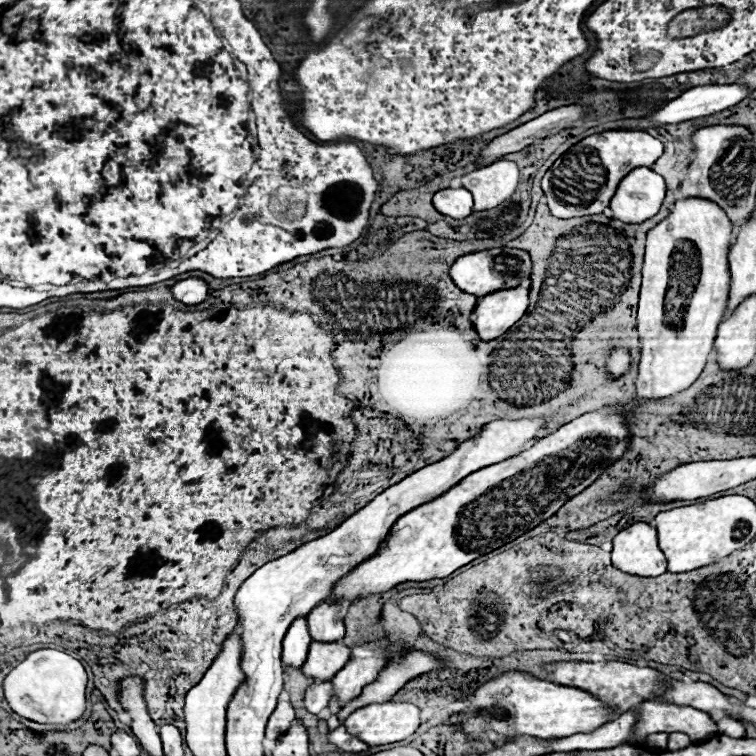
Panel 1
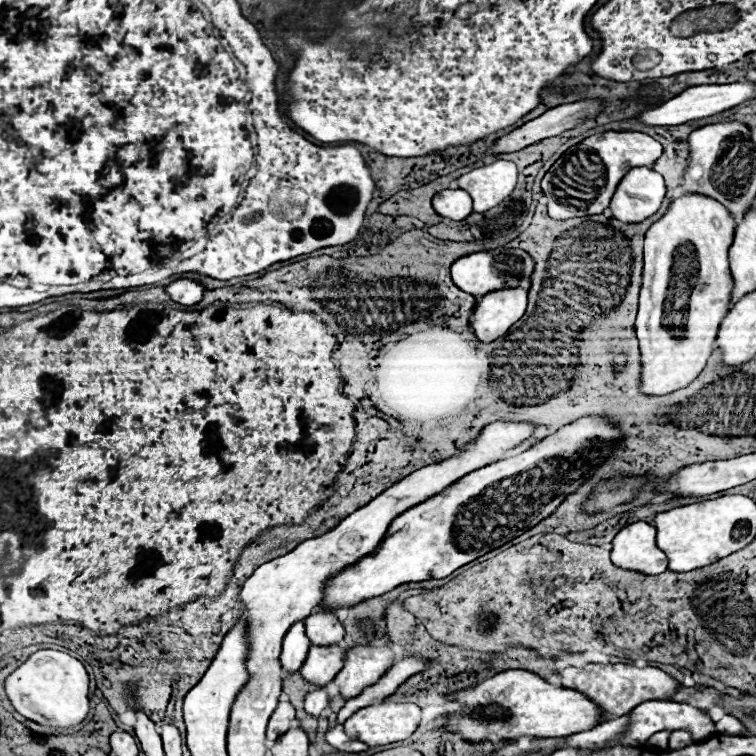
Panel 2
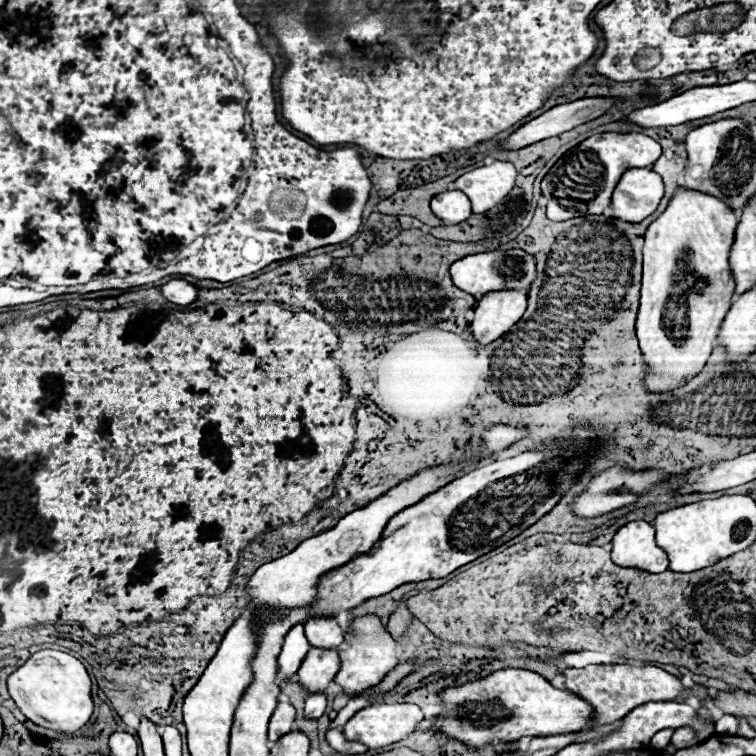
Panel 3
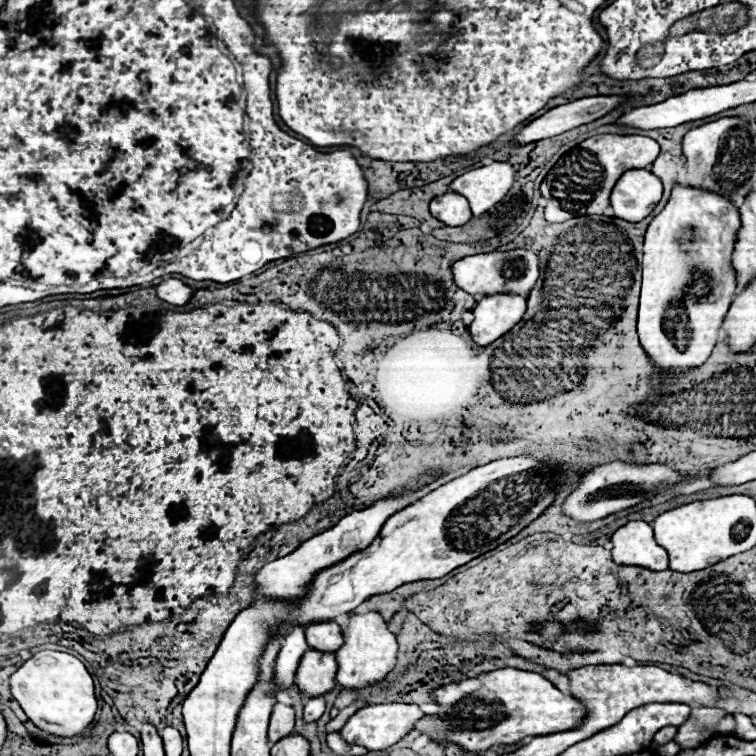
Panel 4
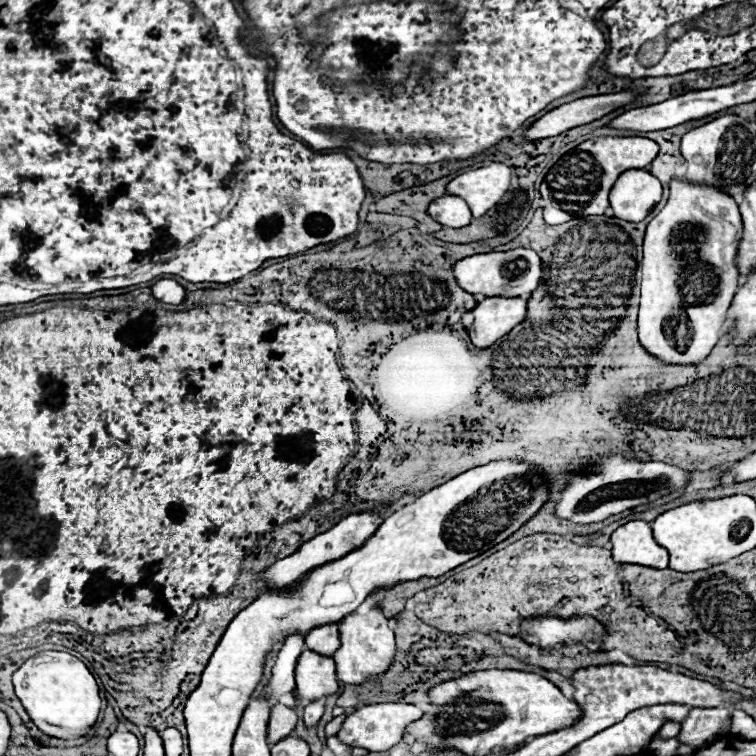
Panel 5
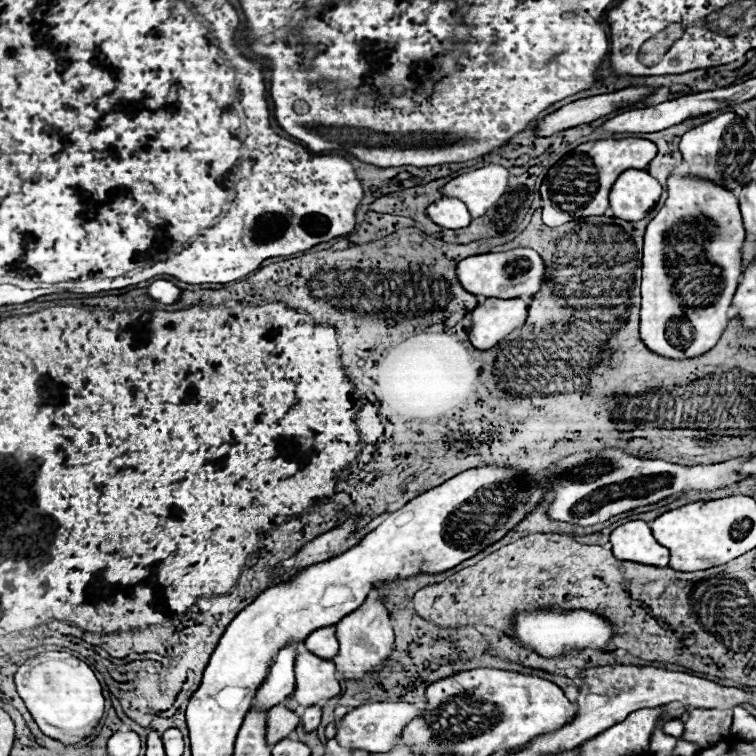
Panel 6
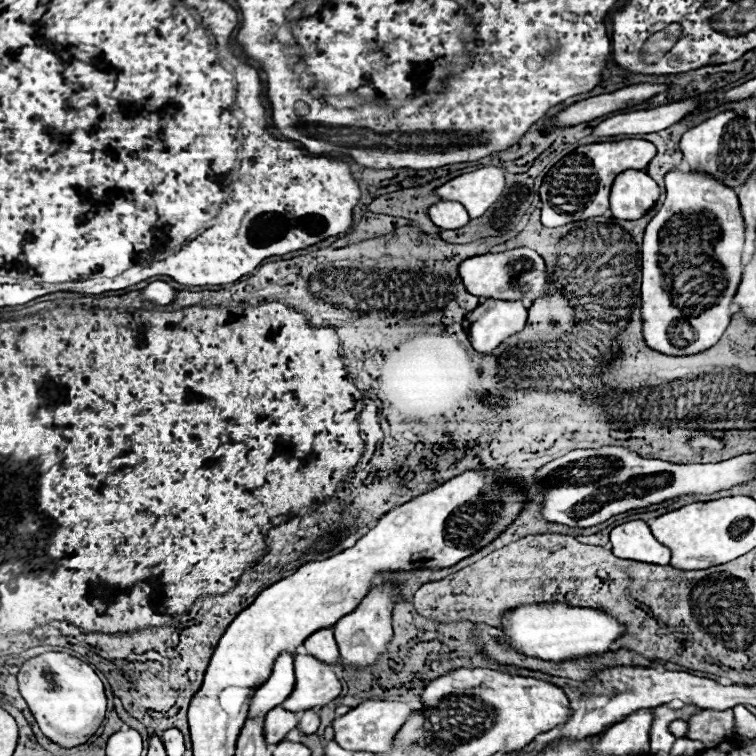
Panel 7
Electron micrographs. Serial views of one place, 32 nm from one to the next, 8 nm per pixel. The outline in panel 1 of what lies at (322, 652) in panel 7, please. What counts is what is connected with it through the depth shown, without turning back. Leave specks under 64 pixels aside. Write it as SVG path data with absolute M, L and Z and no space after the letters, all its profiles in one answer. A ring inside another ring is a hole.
M318 604L308 614L308 630L314 642L340 642L344 638L344 622L340 620L338 612L344 604Z

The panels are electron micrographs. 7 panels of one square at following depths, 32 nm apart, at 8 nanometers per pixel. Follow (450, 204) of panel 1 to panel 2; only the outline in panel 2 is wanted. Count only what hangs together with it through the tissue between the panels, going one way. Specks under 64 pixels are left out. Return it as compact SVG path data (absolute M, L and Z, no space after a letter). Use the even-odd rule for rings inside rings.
M442 190L432 198L432 208L438 216L452 222L466 220L472 214L472 198L464 190Z

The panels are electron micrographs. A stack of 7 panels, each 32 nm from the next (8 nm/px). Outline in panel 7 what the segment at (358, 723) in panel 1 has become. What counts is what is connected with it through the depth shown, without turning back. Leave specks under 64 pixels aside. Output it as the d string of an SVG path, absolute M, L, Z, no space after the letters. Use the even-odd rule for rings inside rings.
M366 700L352 708L348 714L336 718L332 722L334 728L334 742L338 742L342 748L352 752L374 752L382 754L392 748L392 740L398 732L398 728L404 724L404 720L414 710L404 702L386 702L386 700Z

